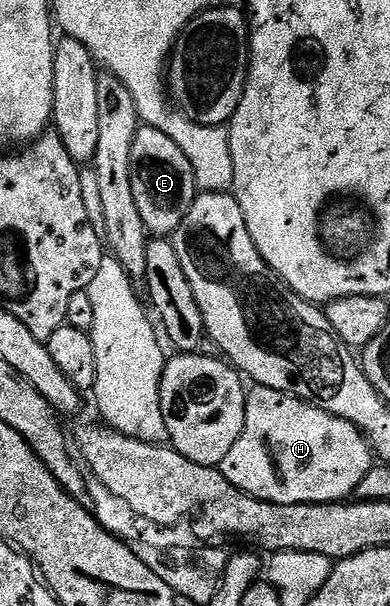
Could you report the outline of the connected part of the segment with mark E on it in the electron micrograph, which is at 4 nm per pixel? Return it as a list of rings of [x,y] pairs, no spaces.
[[[140,125],[135,134],[131,148],[131,183],[137,212],[141,212],[141,220],[145,220],[148,231],[155,236],[174,234],[197,196],[195,173],[189,160],[185,160],[185,152],[165,132],[152,126]]]

